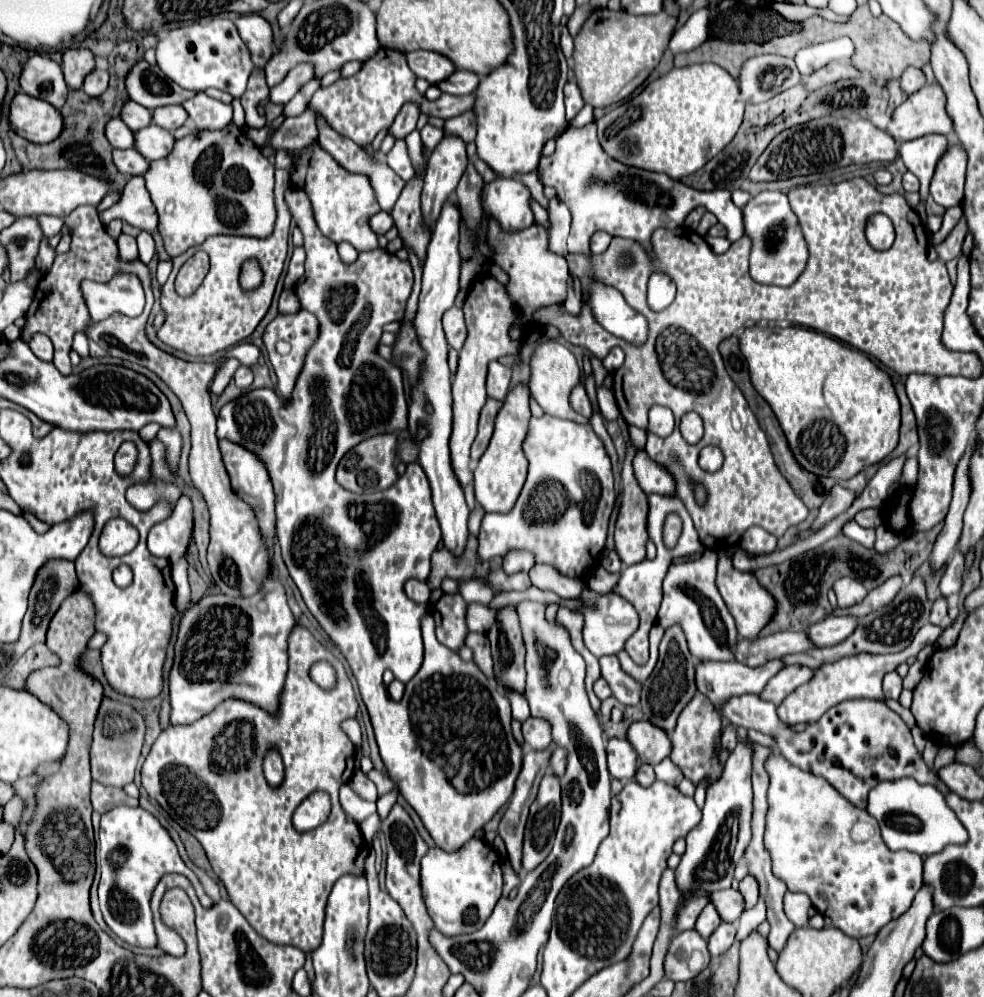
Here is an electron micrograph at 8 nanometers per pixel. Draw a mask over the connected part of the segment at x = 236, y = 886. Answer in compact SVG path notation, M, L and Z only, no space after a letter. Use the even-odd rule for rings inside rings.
M297 624L289 636L289 672L281 694L281 708L275 718L249 702L225 700L211 714L189 726L167 726L145 760L141 780L147 794L155 798L179 826L201 842L215 874L225 884L231 902L255 932L273 944L297 946L303 952L315 950L321 944L325 902L335 880L341 874L363 872L363 858L367 857L369 846L363 840L357 822L349 820L339 804L339 788L355 770L355 746L339 724L347 718L355 718L355 714L357 700L343 664L321 646L307 628ZM321 660L335 668L337 682L331 690L323 690L309 676L311 666ZM269 750L277 750L283 758L285 780L279 786L271 786L263 776L263 758ZM213 766L233 766L233 772L217 774ZM315 790L331 794L331 816L315 830L303 834L295 832L291 816Z

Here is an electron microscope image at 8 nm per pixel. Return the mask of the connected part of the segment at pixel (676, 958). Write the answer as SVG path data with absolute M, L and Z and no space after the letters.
M685 930L673 938L665 956L665 974L675 980L691 980L711 960L707 940L697 934L697 930Z

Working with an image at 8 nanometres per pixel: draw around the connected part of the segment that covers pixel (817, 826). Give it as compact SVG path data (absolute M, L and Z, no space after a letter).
M771 752L771 756L767 758L765 762L765 770L769 772L769 792L767 792L767 802L769 802L769 810L767 810L767 828L765 828L765 848L767 852L771 854L771 862L773 862L773 874L777 878L781 878L787 888L791 892L803 892L811 898L813 906L817 908L817 912L821 916L829 916L833 920L833 926L837 926L839 930L843 930L847 936L851 938L863 938L863 936L871 936L871 934L877 934L885 924L889 924L889 920L895 920L897 916L901 916L901 912L905 912L909 908L909 904L913 902L913 896L919 892L921 888L921 876L923 876L923 858L919 854L913 854L913 852L891 852L885 842L881 840L881 834L873 834L873 838L869 838L867 842L855 842L851 838L851 828L855 822L871 822L873 826L877 826L877 822L871 818L869 820L869 814L867 810L861 810L857 806L853 806L849 800L845 800L825 778L821 776L813 776L811 772L801 772L797 766L789 764L779 752Z

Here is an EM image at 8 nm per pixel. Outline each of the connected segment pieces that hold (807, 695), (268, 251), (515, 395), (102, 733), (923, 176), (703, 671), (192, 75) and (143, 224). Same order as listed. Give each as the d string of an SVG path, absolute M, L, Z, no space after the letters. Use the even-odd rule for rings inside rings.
M925 624L921 628L921 640L913 640L913 648L901 652L901 654L887 654L887 656L879 656L879 654L853 654L853 656L845 656L833 664L825 664L821 668L815 670L813 680L809 680L809 684L803 684L801 688L797 688L795 692L791 692L781 706L777 708L777 714L781 718L781 722L795 726L795 724L803 724L803 722L817 722L831 706L843 702L843 700L851 700L851 698L871 698L871 700L883 700L883 692L881 692L881 680L883 674L895 670L899 664L903 664L911 654L917 654L915 648L925 648L927 644L935 644L935 640L941 636L941 632L947 626L935 626L935 624Z
M275 170L275 198L277 198L279 214L277 214L277 224L275 224L273 236L269 236L265 240L243 238L243 236L211 236L203 244L193 246L187 252L183 252L181 256L173 258L173 272L161 290L161 306L163 306L167 318L165 318L163 328L157 332L165 344L169 344L177 350L183 350L191 356L213 356L217 352L223 352L223 350L235 346L237 342L241 342L243 338L253 334L253 330L257 328L257 324L261 322L261 318L267 314L267 310L271 306L276 284L288 254L291 216L289 216L287 204L283 200L283 194L287 188L289 188L289 174L285 170ZM197 250L207 250L207 254L211 258L211 270L193 296L181 298L181 296L177 296L177 292L173 288L173 280L175 280L175 274L179 272L181 264L187 258L191 258ZM249 258L255 258L261 264L264 274L261 286L253 288L253 292L245 292L245 288L241 288L241 282L239 282L241 262L245 262Z
M517 384L507 398L503 400L503 406L495 418L495 432L489 442L489 448L479 460L479 466L475 470L475 498L485 508L485 512L509 512L523 488L529 460L521 448L525 442L525 432L529 428L531 410L529 410L529 388L527 384Z
M103 698L97 720L95 720L95 732L93 732L93 746L91 746L91 768L93 768L93 780L123 788L133 782L135 778L135 766L141 754L145 736L145 722L143 716L139 716L137 710L129 702L117 702Z
M941 134L921 136L915 140L903 142L899 146L899 158L907 166L907 170L921 180L921 194L925 196L927 196L931 176L935 172L935 164L943 156L945 148L947 148L947 138Z
M737 660L697 662L697 690L705 694L719 710L725 700L741 694L759 694L773 672L783 668L781 660L771 660L765 666L749 668Z
M215 16L209 22L191 22L171 30L157 44L157 64L167 78L187 90L217 88L239 98L245 88L249 74L253 72L253 60L247 44L241 40L237 26L229 18Z
M133 176L123 190L121 200L109 210L99 214L101 222L107 226L113 218L125 220L131 226L137 226L145 232L157 230L157 210L153 208L151 196L145 188L143 176Z

